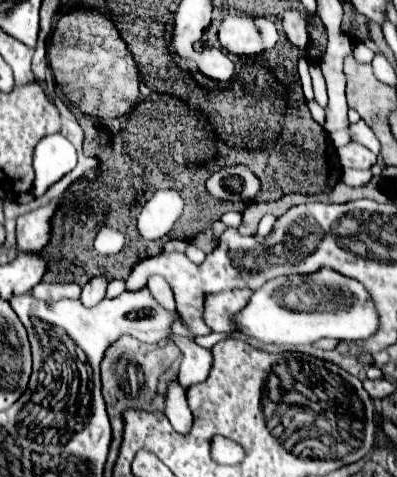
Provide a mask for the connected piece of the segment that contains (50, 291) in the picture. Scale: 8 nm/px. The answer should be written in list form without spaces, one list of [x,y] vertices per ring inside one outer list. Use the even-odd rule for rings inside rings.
[[[39,282],[33,290],[31,290],[33,298],[45,302],[45,304],[53,304],[61,298],[73,298],[77,300],[81,294],[81,288],[77,284],[45,284]]]

